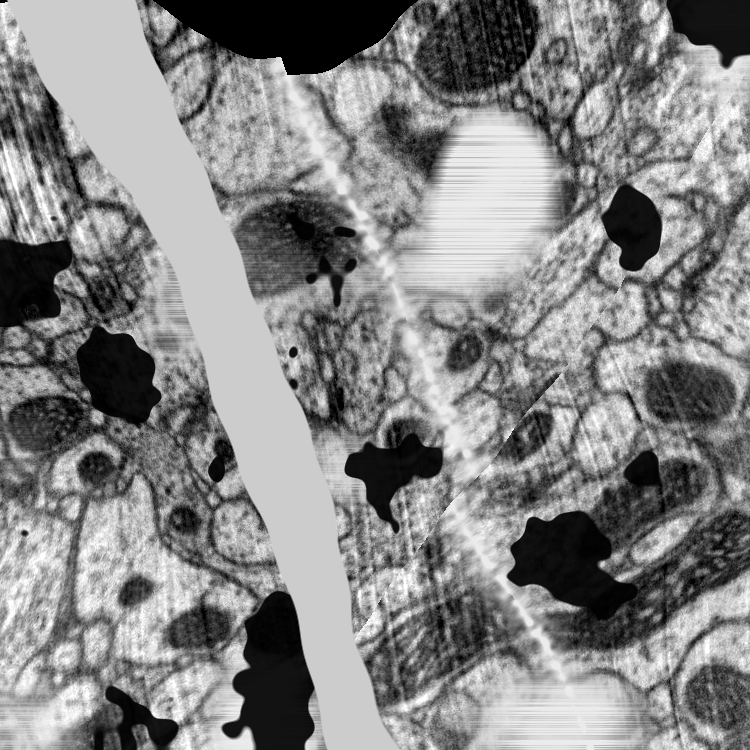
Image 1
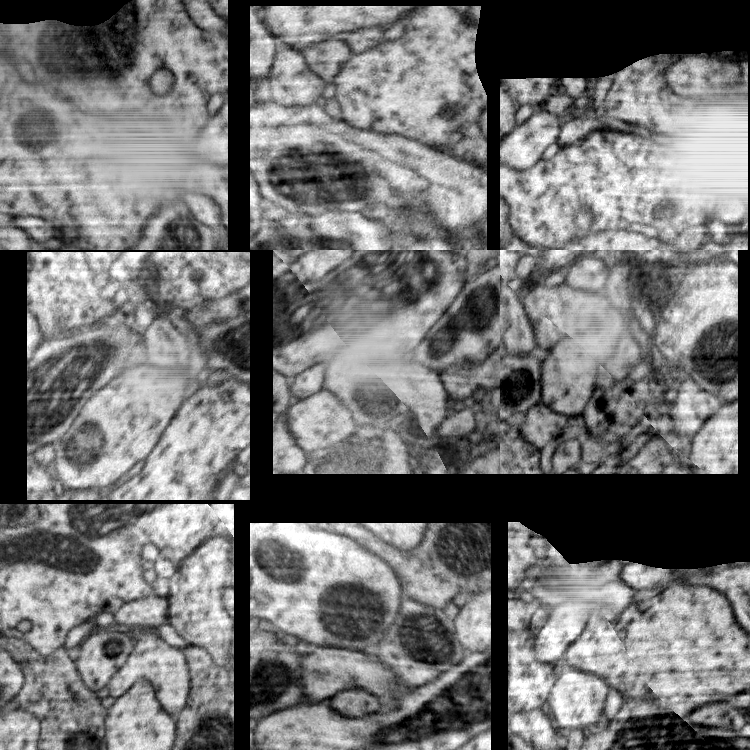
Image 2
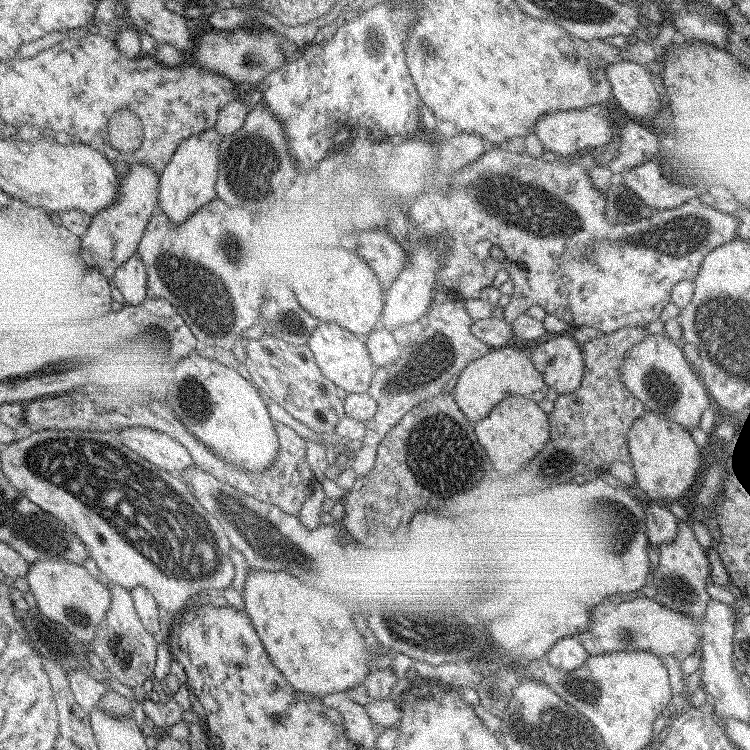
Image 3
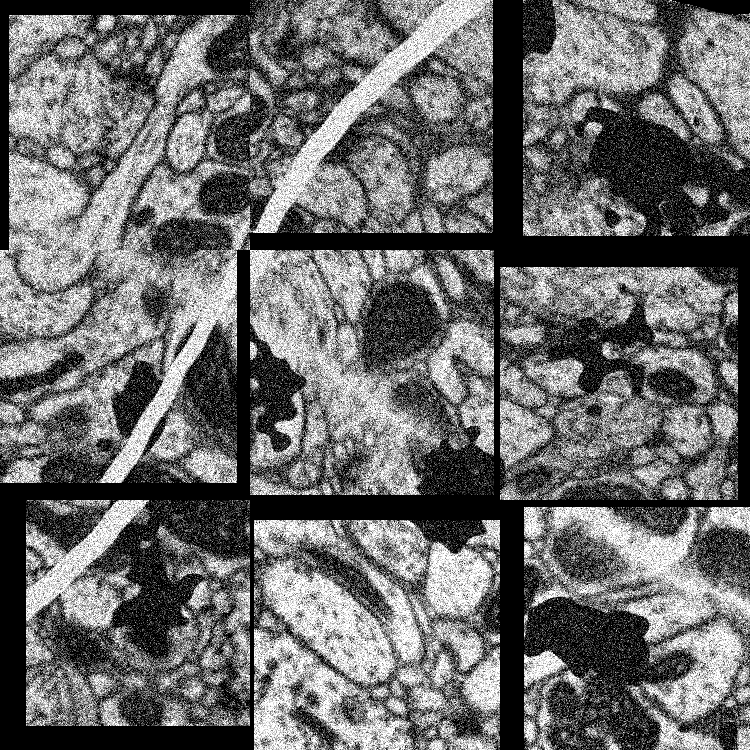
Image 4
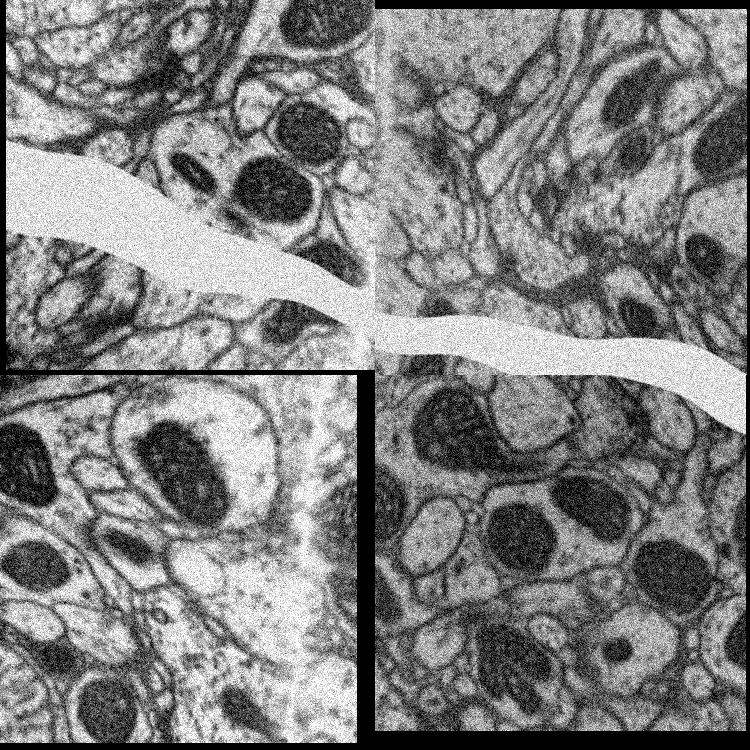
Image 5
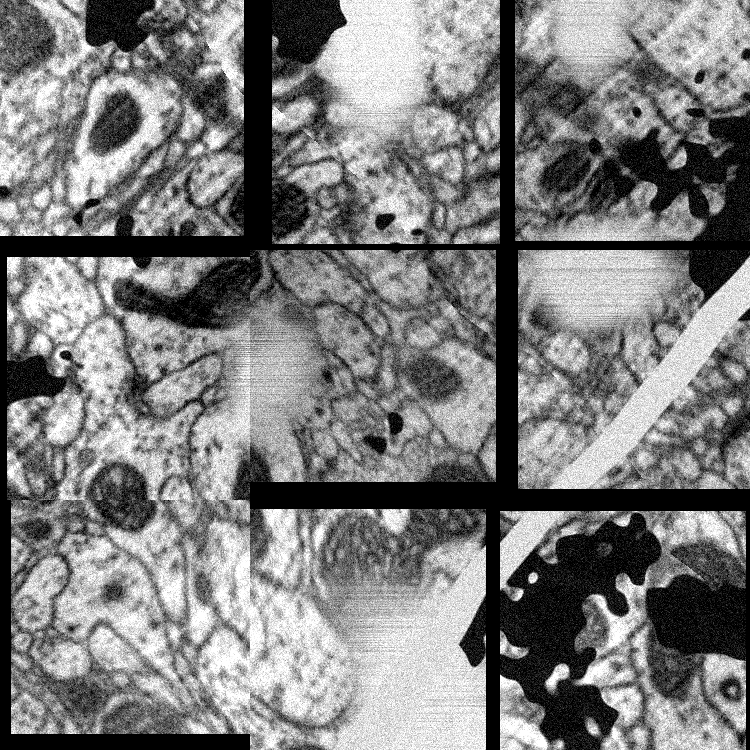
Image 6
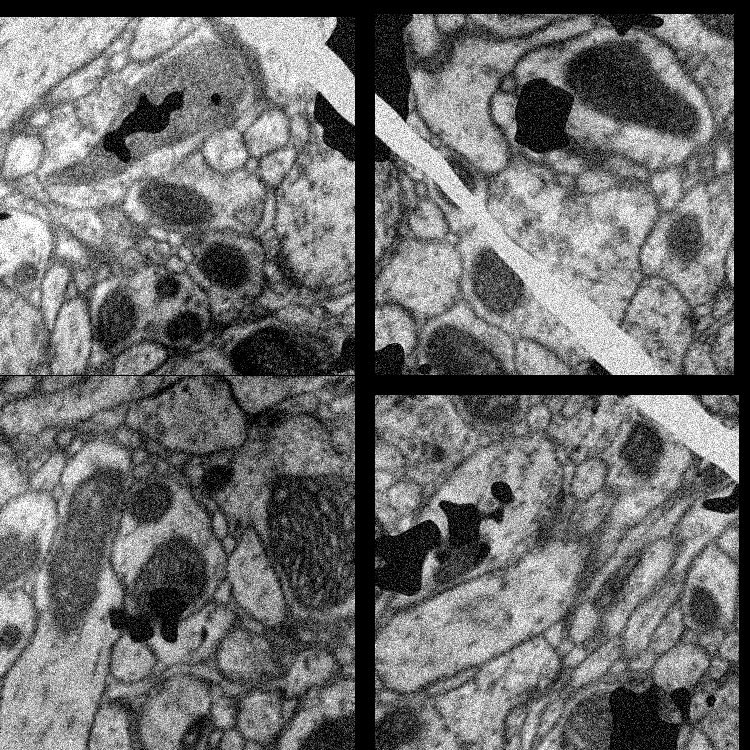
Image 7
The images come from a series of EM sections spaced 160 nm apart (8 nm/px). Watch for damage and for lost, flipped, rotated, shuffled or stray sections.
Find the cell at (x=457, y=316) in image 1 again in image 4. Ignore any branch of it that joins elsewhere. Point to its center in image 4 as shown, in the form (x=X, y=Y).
(x=287, y=134)

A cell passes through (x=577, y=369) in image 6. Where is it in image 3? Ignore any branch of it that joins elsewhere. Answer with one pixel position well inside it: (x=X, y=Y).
(x=559, y=360)

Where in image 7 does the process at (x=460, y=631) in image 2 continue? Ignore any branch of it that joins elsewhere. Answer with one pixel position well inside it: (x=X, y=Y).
(x=253, y=585)

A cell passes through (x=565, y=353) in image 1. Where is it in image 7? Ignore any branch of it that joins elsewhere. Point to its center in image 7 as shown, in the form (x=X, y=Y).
(x=554, y=257)

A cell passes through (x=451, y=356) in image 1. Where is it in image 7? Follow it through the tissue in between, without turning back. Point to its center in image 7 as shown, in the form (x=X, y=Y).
(x=425, y=277)

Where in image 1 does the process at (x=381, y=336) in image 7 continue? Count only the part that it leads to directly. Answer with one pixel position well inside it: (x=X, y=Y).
(x=477, y=415)

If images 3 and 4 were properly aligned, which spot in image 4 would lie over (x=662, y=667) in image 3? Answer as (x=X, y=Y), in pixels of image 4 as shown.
(x=726, y=652)

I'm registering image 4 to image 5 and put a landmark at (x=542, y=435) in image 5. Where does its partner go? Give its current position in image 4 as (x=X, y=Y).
(x=518, y=457)

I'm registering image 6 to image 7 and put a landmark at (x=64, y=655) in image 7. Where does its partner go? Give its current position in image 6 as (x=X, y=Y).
(x=685, y=706)

